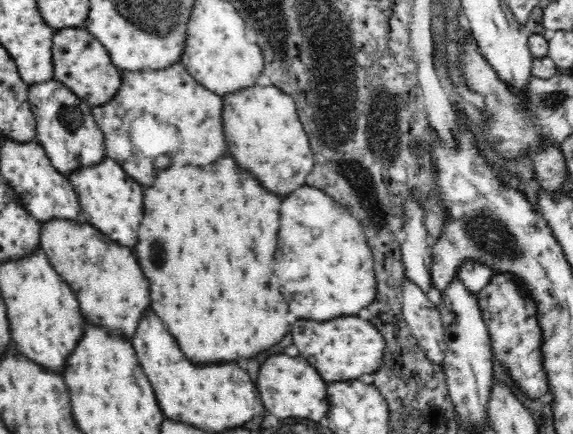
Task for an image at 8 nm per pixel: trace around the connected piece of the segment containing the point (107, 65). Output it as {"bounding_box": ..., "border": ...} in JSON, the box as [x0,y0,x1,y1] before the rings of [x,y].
{"bounding_box":[53,28,122,108],"border":[[[64,28],[53,35],[54,80],[64,84],[84,104],[96,108],[104,106],[122,87],[121,72],[112,64],[106,48],[83,28]]]}

